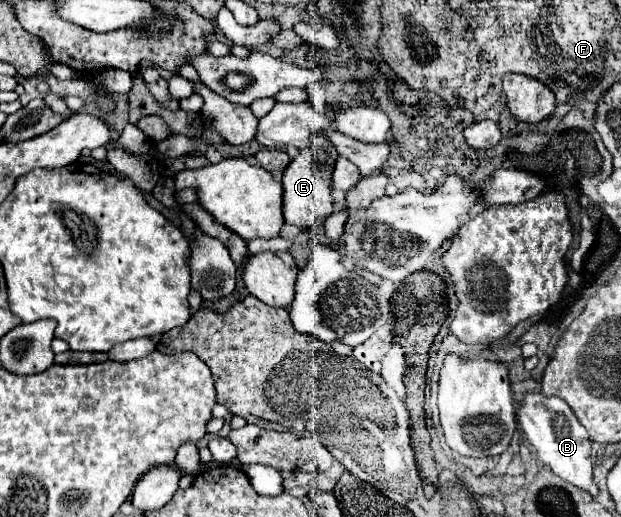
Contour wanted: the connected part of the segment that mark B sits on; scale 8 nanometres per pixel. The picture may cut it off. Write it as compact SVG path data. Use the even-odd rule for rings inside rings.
M529 390L525 392L521 408L517 410L517 422L531 446L537 450L541 462L545 462L563 480L591 492L591 496L597 496L599 490L591 478L591 440L585 426L581 426L577 416L573 416L573 410L569 404L565 404L565 400Z

